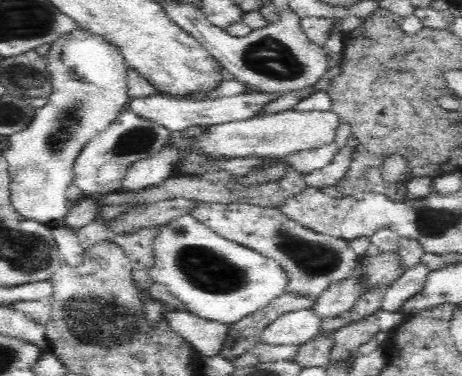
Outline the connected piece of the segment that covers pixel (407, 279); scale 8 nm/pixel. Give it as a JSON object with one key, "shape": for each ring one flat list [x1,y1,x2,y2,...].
{"shape":[[420,262,413,268,409,268,397,281,397,284,389,287,389,290,386,291,384,303,382,303,384,310,392,313,403,313,408,301,425,290,427,279,435,271,434,267,430,267,425,262]]}

